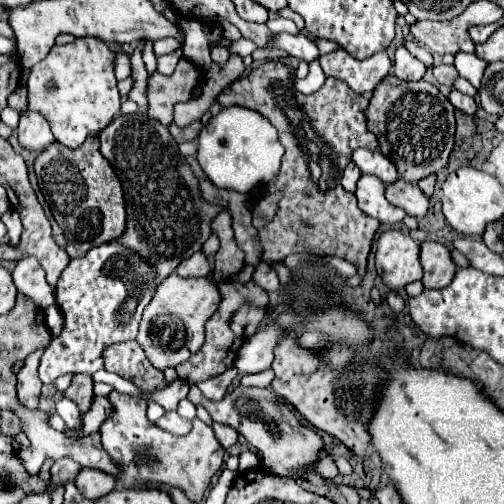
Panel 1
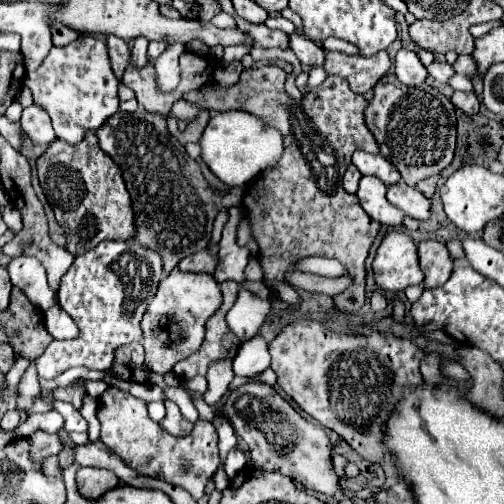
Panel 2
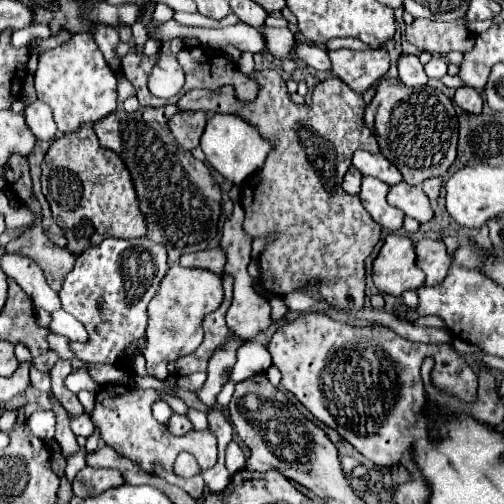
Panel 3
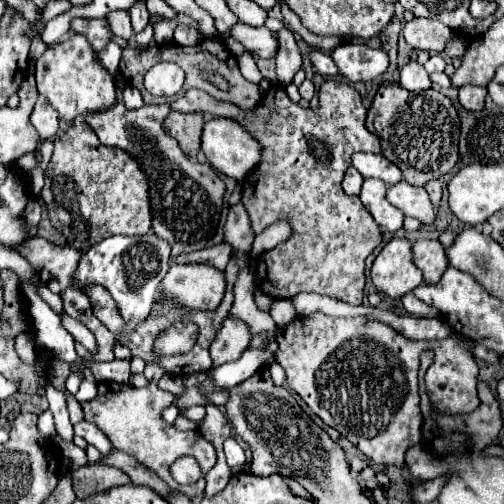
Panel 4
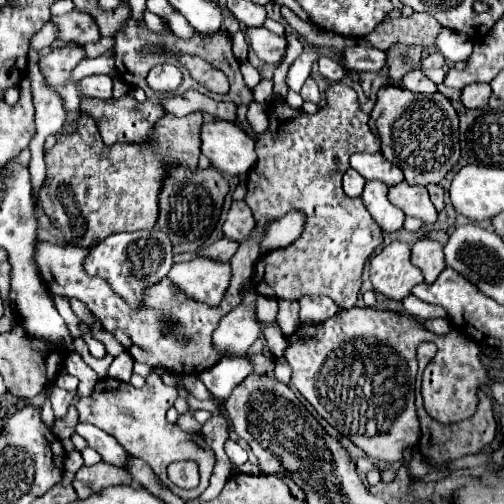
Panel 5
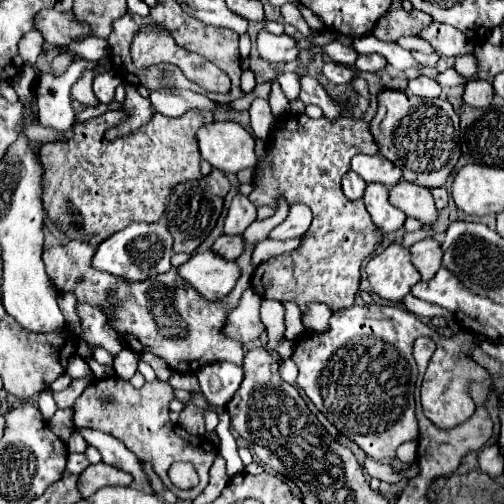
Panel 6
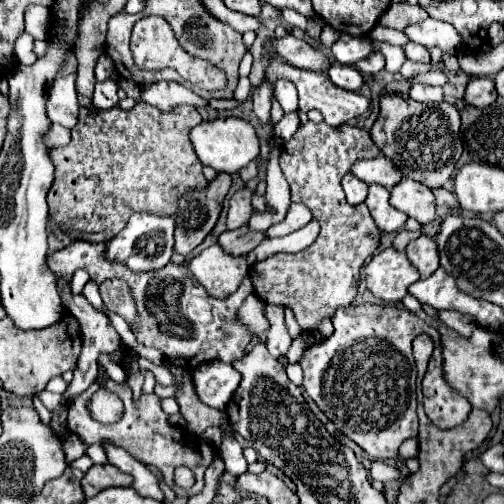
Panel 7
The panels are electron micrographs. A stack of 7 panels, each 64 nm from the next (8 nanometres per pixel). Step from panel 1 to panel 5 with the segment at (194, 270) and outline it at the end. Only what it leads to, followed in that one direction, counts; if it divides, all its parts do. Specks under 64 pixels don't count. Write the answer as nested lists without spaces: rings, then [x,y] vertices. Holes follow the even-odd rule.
[[[220,238],[218,242],[214,242],[212,246],[208,248],[202,248],[200,252],[192,252],[192,254],[178,254],[174,256],[174,262],[186,262],[186,260],[192,260],[196,256],[208,256],[212,260],[218,260],[218,262],[228,262],[238,250],[238,242],[236,240],[230,240],[230,238]]]

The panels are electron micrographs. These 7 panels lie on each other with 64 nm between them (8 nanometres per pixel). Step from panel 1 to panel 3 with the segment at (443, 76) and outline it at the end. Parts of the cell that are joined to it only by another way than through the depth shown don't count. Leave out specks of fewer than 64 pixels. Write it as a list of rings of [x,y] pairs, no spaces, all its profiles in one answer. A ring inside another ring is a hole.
[[[434,56],[424,68],[426,68],[428,78],[442,78],[442,76],[446,76],[446,68],[448,68],[448,64],[446,64],[444,58],[436,58],[436,56]]]

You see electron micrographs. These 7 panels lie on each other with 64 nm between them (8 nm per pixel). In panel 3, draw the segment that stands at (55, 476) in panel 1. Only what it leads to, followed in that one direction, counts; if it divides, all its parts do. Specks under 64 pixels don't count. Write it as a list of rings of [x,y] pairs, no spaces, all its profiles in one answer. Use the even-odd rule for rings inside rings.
[[[50,394],[50,402],[52,402],[52,410],[56,412],[56,442],[62,446],[64,450],[64,456],[80,450],[78,442],[76,442],[76,436],[74,432],[70,430],[70,420],[68,420],[68,414],[64,412],[64,406],[54,398],[54,394]]]

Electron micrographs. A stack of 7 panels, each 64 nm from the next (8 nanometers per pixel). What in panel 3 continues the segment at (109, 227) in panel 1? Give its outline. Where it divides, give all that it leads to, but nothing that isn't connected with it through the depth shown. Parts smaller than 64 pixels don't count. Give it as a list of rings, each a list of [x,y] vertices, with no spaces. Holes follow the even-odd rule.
[[[82,124],[76,132],[56,138],[42,162],[42,194],[46,196],[54,222],[64,230],[68,238],[68,250],[82,254],[86,248],[100,244],[106,238],[140,238],[146,234],[146,218],[140,210],[140,202],[134,190],[132,176],[116,152],[102,148],[90,124]]]

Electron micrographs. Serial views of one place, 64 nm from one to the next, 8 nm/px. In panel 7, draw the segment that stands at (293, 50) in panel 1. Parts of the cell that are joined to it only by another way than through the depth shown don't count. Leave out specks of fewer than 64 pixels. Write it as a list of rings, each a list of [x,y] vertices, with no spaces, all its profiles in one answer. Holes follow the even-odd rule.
[[[334,64],[332,66],[332,72],[328,72],[328,78],[338,86],[338,88],[344,88],[344,90],[350,90],[350,92],[356,92],[364,86],[364,78],[362,74],[352,68],[352,66],[342,66],[342,64]]]

